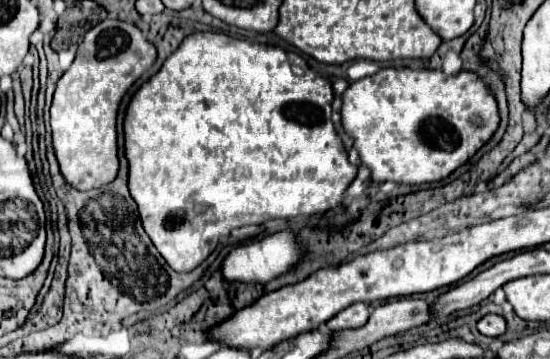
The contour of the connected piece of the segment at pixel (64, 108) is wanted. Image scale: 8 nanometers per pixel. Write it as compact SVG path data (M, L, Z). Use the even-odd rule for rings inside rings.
M106 18L90 28L78 46L72 66L58 80L50 108L54 152L68 184L92 190L118 176L116 114L124 94L156 62L156 46L134 24Z

